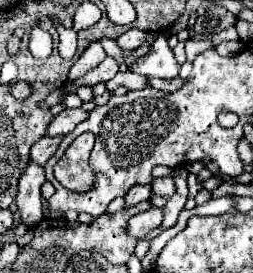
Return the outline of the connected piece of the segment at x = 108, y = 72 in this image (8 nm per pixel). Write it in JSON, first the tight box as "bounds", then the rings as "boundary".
{"bounds":[66,57,118,93],"boundary":[[[106,57],[98,67],[94,67],[92,71],[88,71],[84,77],[80,77],[80,79],[74,81],[74,83],[68,83],[66,89],[68,89],[70,93],[76,93],[78,87],[82,87],[82,85],[94,87],[96,83],[102,83],[102,81],[112,79],[116,73],[118,73],[118,63],[116,63],[112,57]]]}

